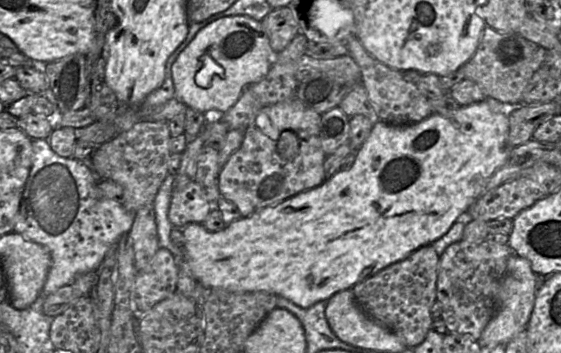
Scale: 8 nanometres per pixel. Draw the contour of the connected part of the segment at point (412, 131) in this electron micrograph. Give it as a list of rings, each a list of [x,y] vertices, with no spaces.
[[[486,97],[481,102],[460,107],[450,116],[431,114],[422,121],[409,125],[377,122],[373,125],[368,138],[357,151],[355,163],[350,170],[346,172],[338,171],[320,186],[279,204],[264,208],[249,217],[228,223],[220,231],[210,232],[201,223],[189,223],[184,226],[182,249],[192,276],[206,289],[221,288],[231,292],[266,291],[284,297],[303,308],[310,307],[321,300],[328,300],[341,290],[351,289],[355,284],[375,275],[389,265],[405,259],[422,246],[429,245],[441,238],[455,222],[468,221],[467,211],[469,207],[485,193],[488,181],[505,164],[511,149],[513,149],[508,145],[509,114],[510,112],[493,111]]]

